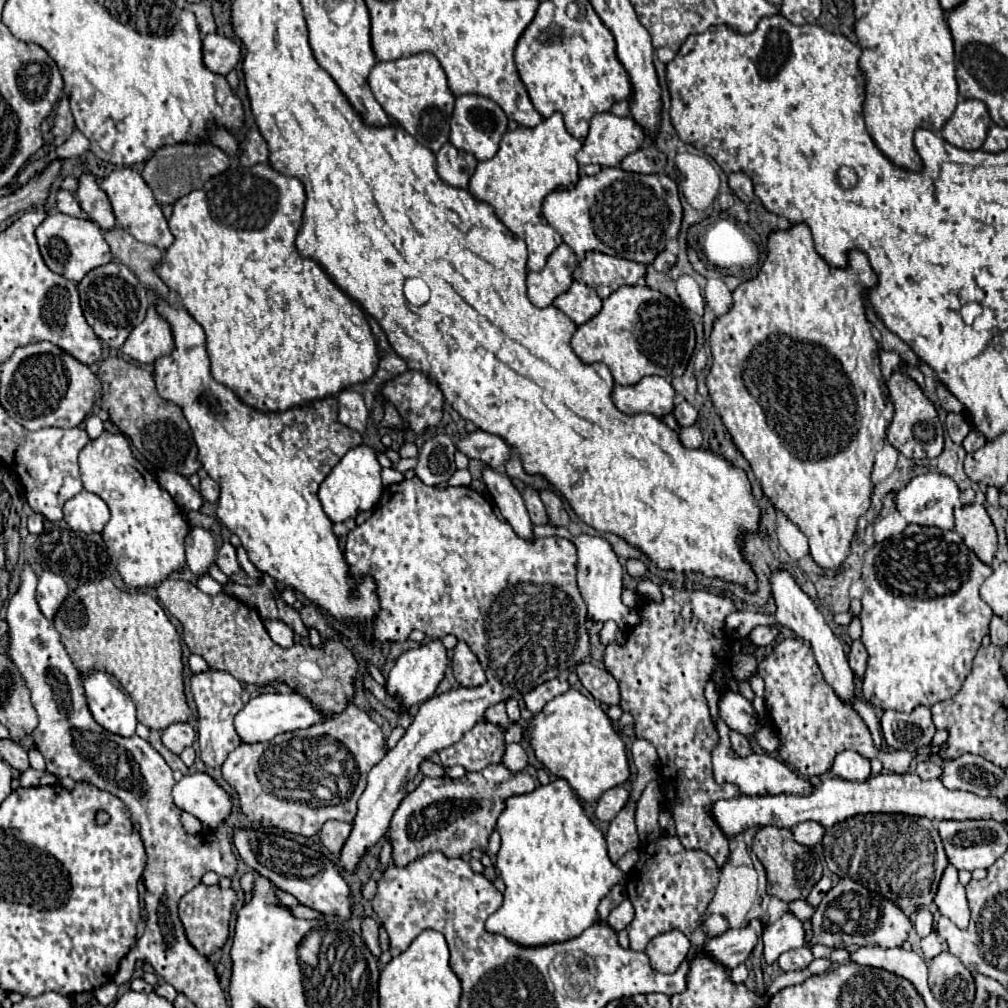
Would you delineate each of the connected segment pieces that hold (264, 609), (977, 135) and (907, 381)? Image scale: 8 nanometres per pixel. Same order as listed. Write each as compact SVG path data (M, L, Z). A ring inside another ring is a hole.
M262 574L260 584L258 586L238 586L238 584L226 584L224 592L234 594L238 600L242 600L244 604L252 606L258 610L258 614L262 618L280 618L282 622L286 622L296 634L300 636L308 636L306 626L300 620L300 614L296 608L288 606L278 588L276 588L276 580L270 578L268 574Z
M962 100L942 128L942 138L964 150L978 150L986 140L990 124L992 118L984 102Z
M894 372L890 376L888 390L896 408L896 414L886 432L888 442L906 458L936 458L944 448L944 438L942 438L942 422L938 418L934 404L924 396L922 388L904 372Z

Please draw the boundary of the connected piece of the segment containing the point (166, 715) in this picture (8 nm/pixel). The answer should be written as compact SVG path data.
M102 578L92 584L82 584L66 598L54 618L54 626L60 632L60 640L70 654L78 672L82 670L106 670L114 674L126 688L136 704L136 718L152 730L164 730L170 724L186 722L190 718L190 706L184 696L184 664L182 664L182 642L176 626L170 622L156 598L138 590L120 590L112 580Z

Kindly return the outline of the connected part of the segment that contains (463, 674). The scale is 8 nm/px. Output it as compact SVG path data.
M458 642L458 646L452 650L452 670L454 678L462 686L480 686L486 682L484 670L466 642Z

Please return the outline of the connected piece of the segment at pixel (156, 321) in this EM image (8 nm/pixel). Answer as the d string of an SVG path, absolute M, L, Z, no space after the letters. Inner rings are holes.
M150 306L144 322L138 324L126 338L122 352L140 364L152 364L156 358L170 354L172 346L174 340L170 324L156 314L154 306Z

